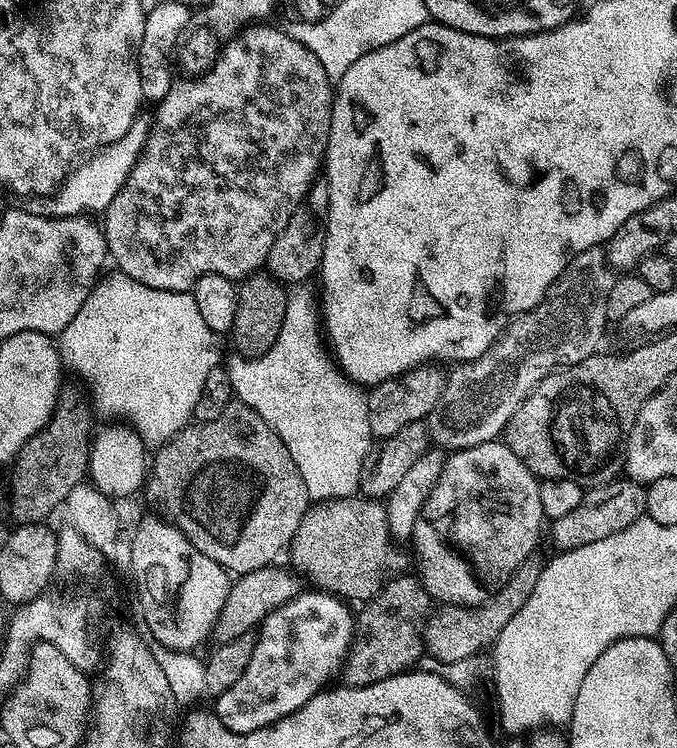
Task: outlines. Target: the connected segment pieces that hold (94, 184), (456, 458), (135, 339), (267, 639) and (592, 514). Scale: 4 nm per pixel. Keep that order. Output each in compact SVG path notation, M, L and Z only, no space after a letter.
M137 115L130 129L118 141L110 143L107 147L99 149L84 161L81 161L65 177L63 184L55 193L55 201L50 208L50 217L55 219L74 218L81 214L96 214L107 211L114 196L125 184L130 170L136 165L144 144L148 141L151 132L151 121L144 115Z
M499 439L491 440L485 444L479 444L473 448L462 448L453 451L444 461L444 468L440 471L440 477L430 494L424 499L422 510L416 519L416 525L410 537L410 544L416 547L416 560L420 563L418 580L433 601L441 600L444 606L459 606L464 610L476 610L479 604L484 604L492 595L499 593L507 585L508 581L522 566L522 562L531 552L538 548L540 543L540 527L546 524L546 517L542 510L542 498L540 497L540 480L533 476L532 471L510 450L507 444Z
M125 272L113 273L97 279L86 302L82 302L82 310L59 333L60 358L68 372L77 372L88 383L92 404L102 415L132 424L131 431L140 437L143 445L163 446L189 423L187 420L196 403L201 403L210 372L221 363L220 344L216 341L219 339L202 322L198 302L194 302L191 291L158 290L130 278Z
M328 594L324 600L324 624L311 620L308 615L312 608L308 604L300 605L300 602L293 602L287 605L286 613L281 620L272 618L263 625L264 636L257 635L253 646L253 653L250 654L249 664L244 673L236 682L220 696L215 697L214 711L216 717L232 732L253 732L259 728L270 726L282 718L286 718L294 710L298 710L311 696L315 696L329 683L328 676L341 671L342 665L354 643L354 616L348 613L349 605L341 597L335 594Z
M618 478L613 484L596 488L593 492L585 491L577 508L570 510L564 517L551 521L552 540L560 547L557 549L567 550L610 538L610 534L626 530L635 520L645 515L644 500L646 504L645 489L635 481L625 478Z

